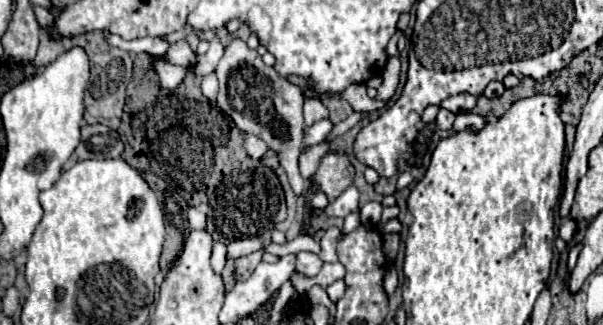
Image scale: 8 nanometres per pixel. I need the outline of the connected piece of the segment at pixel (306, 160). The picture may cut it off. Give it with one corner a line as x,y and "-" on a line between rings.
324,140
322,144
310,148
308,152
304,152
304,154
300,156
300,174
302,174
304,180
312,178
312,174
316,172
318,162
320,162
320,158
326,154
326,150
328,150
328,140

